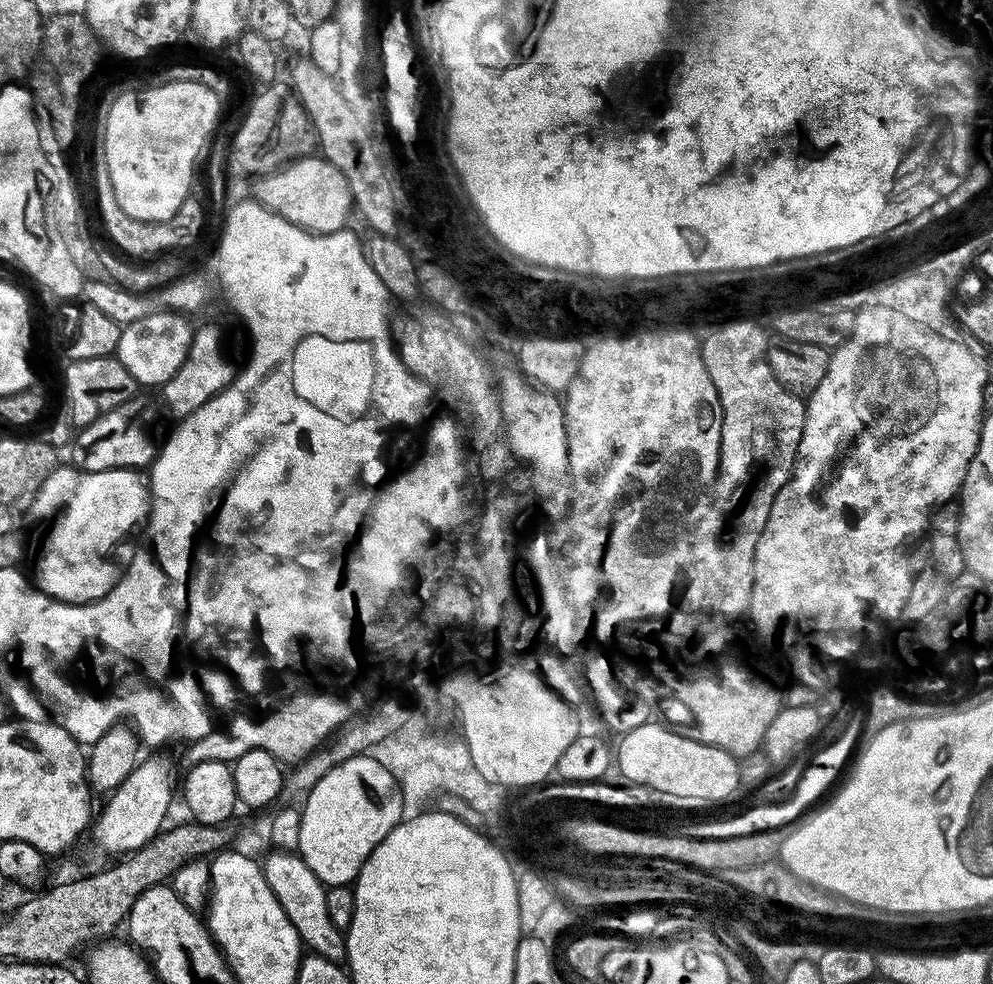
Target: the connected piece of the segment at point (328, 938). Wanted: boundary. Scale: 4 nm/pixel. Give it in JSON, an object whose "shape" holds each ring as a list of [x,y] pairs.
{"shape":[[[272,850],[270,852],[272,853],[262,860],[264,877],[270,890],[274,890],[274,898],[278,898],[278,906],[286,910],[286,918],[290,918],[294,930],[300,936],[301,945],[309,953],[339,961],[344,950],[345,933],[336,928],[334,922],[330,922],[329,911],[326,910],[328,888],[295,851]]]}

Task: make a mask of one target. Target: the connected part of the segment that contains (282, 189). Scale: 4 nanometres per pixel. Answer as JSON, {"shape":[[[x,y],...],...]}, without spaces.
{"shape":[[[316,154],[301,156],[275,172],[261,175],[256,184],[255,199],[309,232],[338,232],[345,227],[348,215],[353,215],[352,191],[346,178],[329,162]]]}

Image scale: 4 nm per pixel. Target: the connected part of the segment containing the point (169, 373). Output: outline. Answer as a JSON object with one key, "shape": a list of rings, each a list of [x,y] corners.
{"shape":[[[153,310],[148,315],[121,327],[118,346],[114,354],[120,359],[122,366],[130,370],[137,385],[163,386],[180,369],[190,350],[194,331],[193,325],[188,325],[188,320],[187,315],[178,312]]]}

